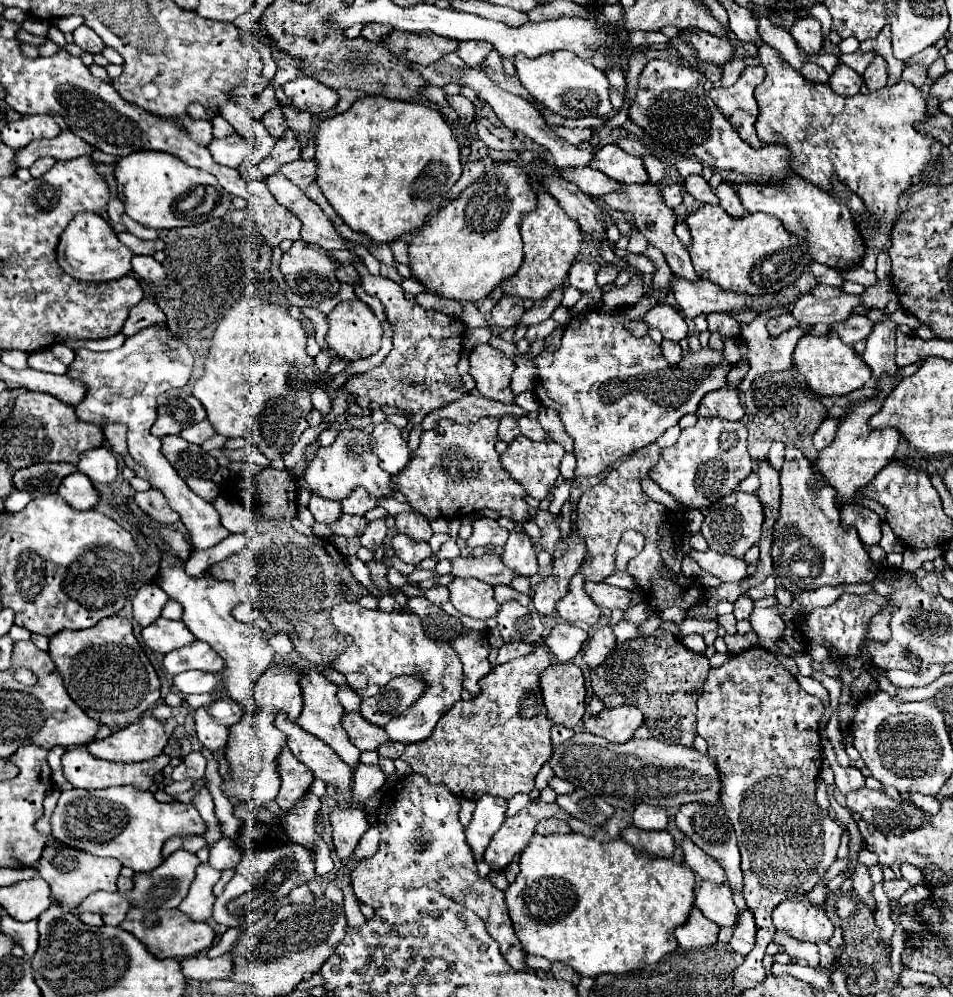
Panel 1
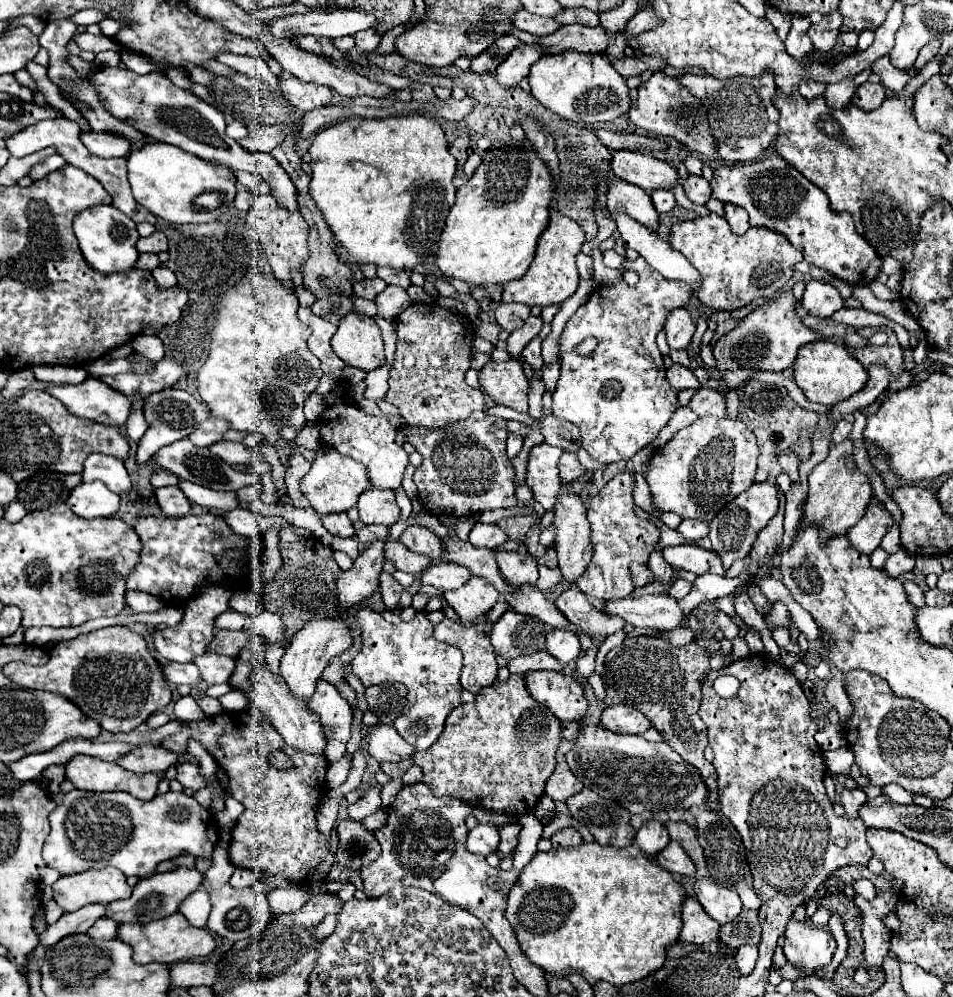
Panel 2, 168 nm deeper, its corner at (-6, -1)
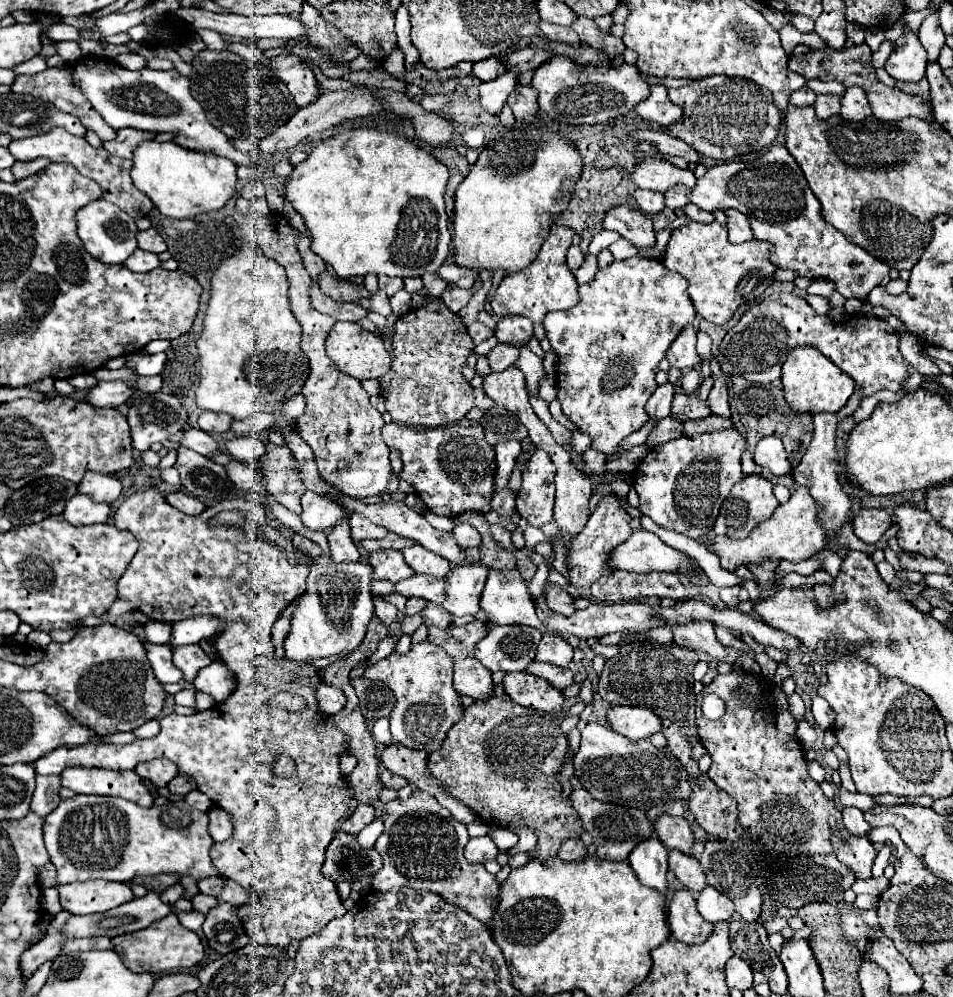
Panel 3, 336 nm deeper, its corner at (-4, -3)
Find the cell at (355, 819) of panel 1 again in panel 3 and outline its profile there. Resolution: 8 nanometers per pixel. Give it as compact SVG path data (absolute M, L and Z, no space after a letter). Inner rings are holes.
M337 831L327 847L327 859L321 873L333 883L353 883L369 879L381 869L381 865L383 859L375 849L363 849L353 835Z

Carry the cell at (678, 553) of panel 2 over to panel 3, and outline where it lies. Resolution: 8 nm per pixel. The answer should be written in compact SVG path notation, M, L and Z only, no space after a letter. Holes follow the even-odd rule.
M645 529L633 531L627 541L617 545L611 551L607 565L611 565L613 571L623 569L631 573L695 573L697 569L693 559L665 545L655 533L649 533Z

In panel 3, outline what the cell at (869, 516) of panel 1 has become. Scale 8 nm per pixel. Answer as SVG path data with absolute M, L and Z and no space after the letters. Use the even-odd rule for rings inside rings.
M861 509L853 519L853 531L865 543L877 543L889 527L891 515L885 509Z

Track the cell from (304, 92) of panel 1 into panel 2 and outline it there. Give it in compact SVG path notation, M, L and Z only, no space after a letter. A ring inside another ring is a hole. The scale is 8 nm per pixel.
M287 71L279 77L279 87L285 99L299 111L313 111L315 107L325 107L331 105L333 101L333 91L329 87L303 83L297 77L289 75Z

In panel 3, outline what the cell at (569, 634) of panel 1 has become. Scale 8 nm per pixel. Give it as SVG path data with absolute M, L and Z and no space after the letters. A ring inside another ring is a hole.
M543 635L539 647L537 647L537 655L535 661L539 663L551 663L557 667L567 667L569 661L573 657L573 647L555 635Z

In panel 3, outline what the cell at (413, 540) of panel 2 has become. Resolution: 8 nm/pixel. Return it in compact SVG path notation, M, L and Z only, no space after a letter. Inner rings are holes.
M421 545L405 547L403 555L405 555L407 565L415 573L425 573L425 575L433 575L433 577L445 577L447 571L451 571L451 563L447 559L431 553L429 549L425 549Z

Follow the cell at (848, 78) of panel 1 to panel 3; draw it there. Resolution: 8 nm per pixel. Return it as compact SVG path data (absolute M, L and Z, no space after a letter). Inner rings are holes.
M819 95L815 101L815 115L819 119L829 119L831 115L837 115L841 109L841 99L835 95Z

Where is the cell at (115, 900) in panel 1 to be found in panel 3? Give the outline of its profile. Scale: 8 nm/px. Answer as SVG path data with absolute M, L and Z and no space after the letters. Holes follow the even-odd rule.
M61 911L61 913L53 919L47 935L45 935L39 943L31 945L31 949L27 949L27 953L23 953L23 961L21 961L21 965L23 965L23 977L29 979L45 961L49 961L49 959L53 959L53 957L59 955L61 945L65 943L65 939L61 937L59 931L61 931L61 927L65 925L65 921L67 921L69 917L71 917L71 913Z

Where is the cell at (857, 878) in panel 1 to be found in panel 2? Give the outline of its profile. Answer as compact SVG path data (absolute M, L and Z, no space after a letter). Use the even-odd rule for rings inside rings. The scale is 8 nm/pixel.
M877 889L877 897L867 901L861 895L855 895L855 905L863 915L863 939L865 939L865 961L871 967L881 967L889 947L891 947L891 931L885 927L883 919L895 911L897 893L886 893Z

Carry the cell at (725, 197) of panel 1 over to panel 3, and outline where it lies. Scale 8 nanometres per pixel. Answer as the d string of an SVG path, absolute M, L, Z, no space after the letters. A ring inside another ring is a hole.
M729 209L729 211L725 211L725 215L727 215L727 229L729 229L731 243L743 243L743 241L753 239L753 231L749 227L749 221L741 211Z

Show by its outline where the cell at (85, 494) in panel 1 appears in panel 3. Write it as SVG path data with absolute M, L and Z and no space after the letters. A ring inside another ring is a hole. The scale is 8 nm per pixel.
M75 495L67 501L63 515L71 525L105 523L109 517L109 505L93 503L87 495Z

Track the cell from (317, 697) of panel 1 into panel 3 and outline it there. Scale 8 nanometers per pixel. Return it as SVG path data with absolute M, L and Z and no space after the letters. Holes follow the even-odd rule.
M321 683L317 687L317 701L319 701L319 707L321 707L321 711L325 715L339 713L345 707L345 703L347 703L347 699L345 699L345 695L343 695L341 689L325 685L325 683Z

